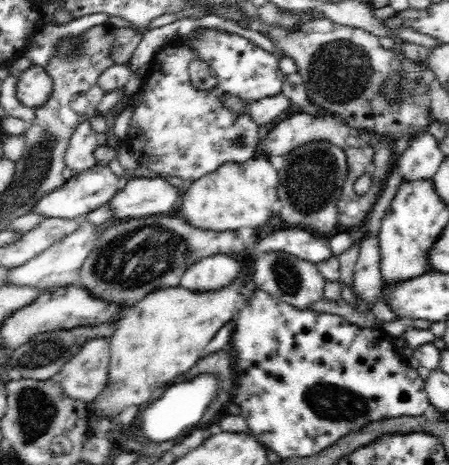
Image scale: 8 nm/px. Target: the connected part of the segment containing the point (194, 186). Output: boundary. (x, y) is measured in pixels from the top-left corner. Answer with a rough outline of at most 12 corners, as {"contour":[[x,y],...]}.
{"contour":[[264,155],[187,185],[180,218],[212,231],[272,217],[278,171]]}

